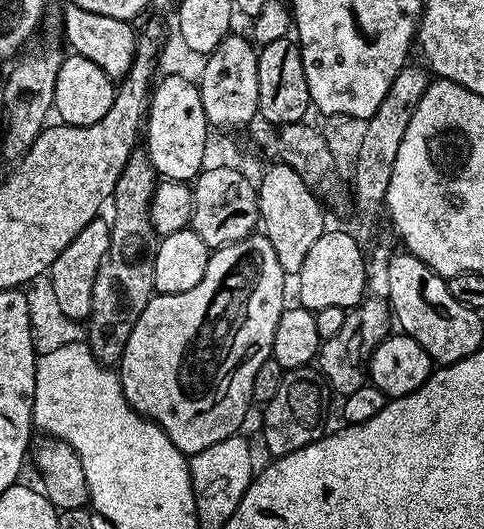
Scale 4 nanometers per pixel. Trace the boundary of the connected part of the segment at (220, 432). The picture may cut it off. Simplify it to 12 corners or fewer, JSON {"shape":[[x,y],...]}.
{"shape":[[265,234],[155,293],[122,391],[182,454],[243,429],[288,275]]}

